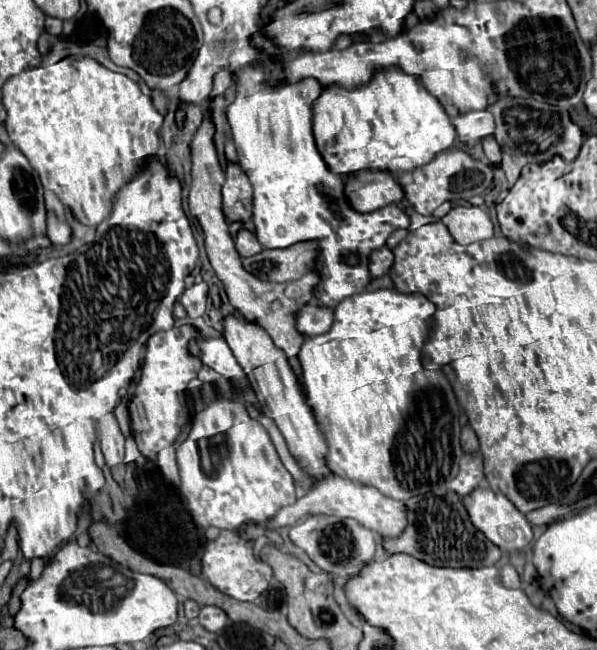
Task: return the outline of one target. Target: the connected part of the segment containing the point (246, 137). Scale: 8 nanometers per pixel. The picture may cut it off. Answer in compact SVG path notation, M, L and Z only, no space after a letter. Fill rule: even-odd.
M278 63L268 65L272 67L270 73L260 65L246 65L238 71L236 99L226 111L238 149L238 163L254 187L252 221L256 227L256 237L264 249L286 249L300 241L318 241L320 255L316 259L316 271L320 273L320 285L314 287L314 297L318 299L318 305L336 309L344 297L362 293L368 287L372 281L368 271L370 253L384 247L392 231L408 229L410 217L406 215L402 203L386 205L380 209L380 213L358 213L350 205L344 195L343 179L328 169L312 137L312 101L316 101L316 97L322 93L320 83L316 79L286 83ZM350 255L358 255L358 265L348 265L346 259Z

